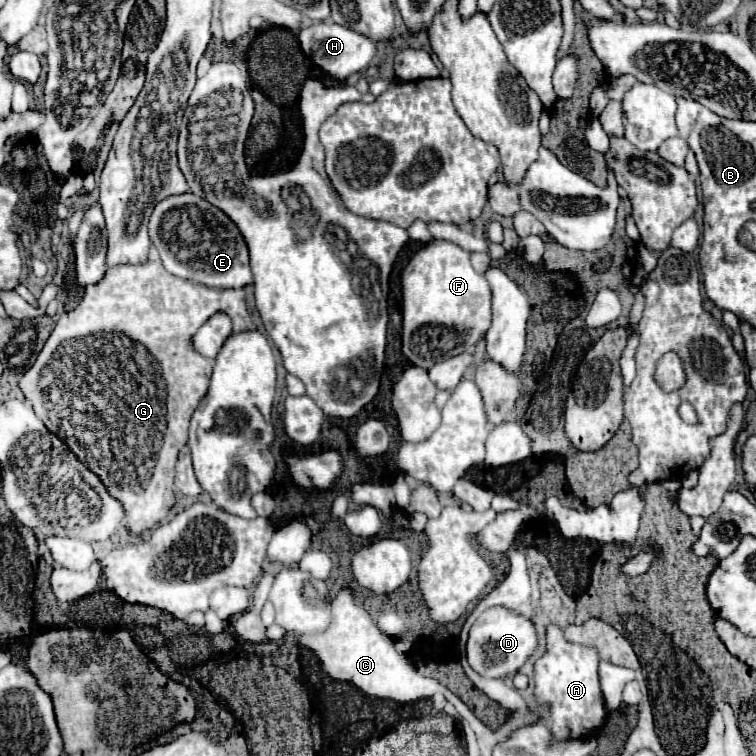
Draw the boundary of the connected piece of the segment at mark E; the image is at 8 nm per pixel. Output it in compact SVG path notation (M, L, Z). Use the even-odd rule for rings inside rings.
M196 194L168 196L158 202L150 222L150 240L160 252L164 268L180 278L212 288L240 288L252 284L246 242L236 224L208 200Z

